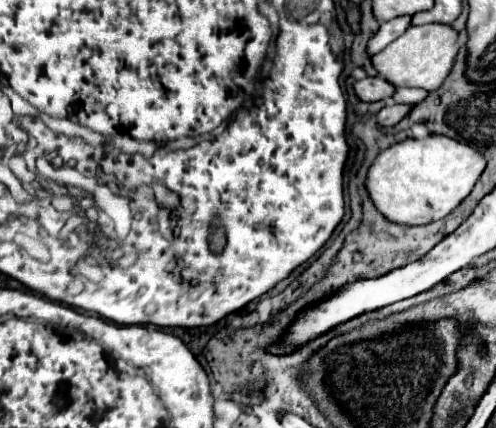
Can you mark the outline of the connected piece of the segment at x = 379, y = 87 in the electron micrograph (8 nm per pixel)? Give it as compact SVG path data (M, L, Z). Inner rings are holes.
M366 77L362 81L356 81L354 89L362 101L380 101L396 93L396 87L380 77Z

